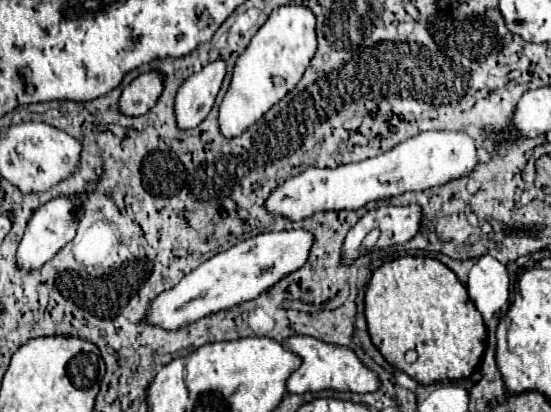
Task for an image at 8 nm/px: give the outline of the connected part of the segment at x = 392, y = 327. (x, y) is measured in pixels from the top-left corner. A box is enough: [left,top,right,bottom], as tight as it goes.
[365,256,485,384]

